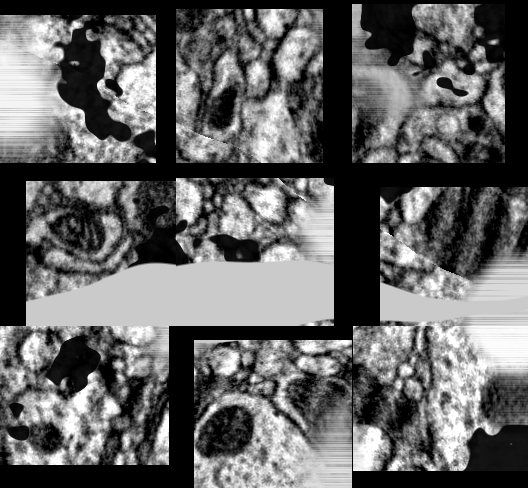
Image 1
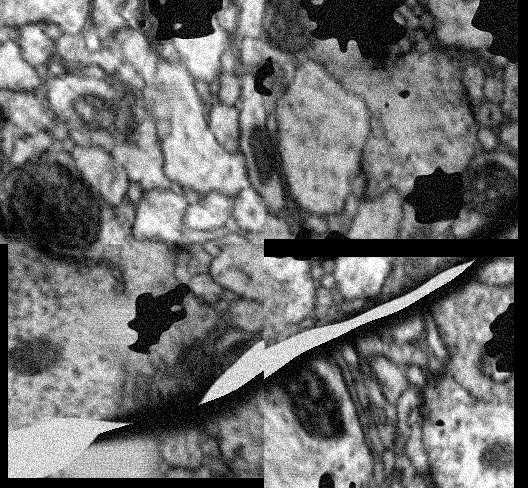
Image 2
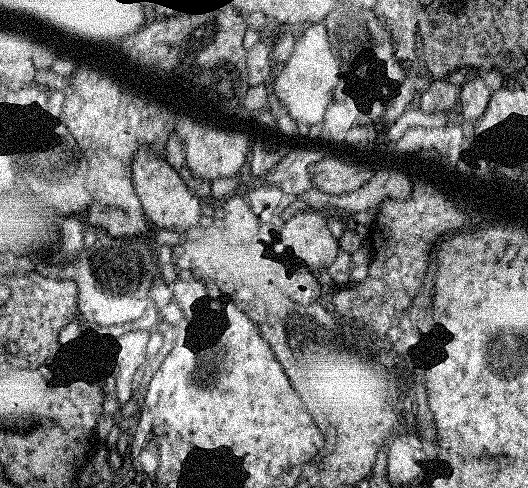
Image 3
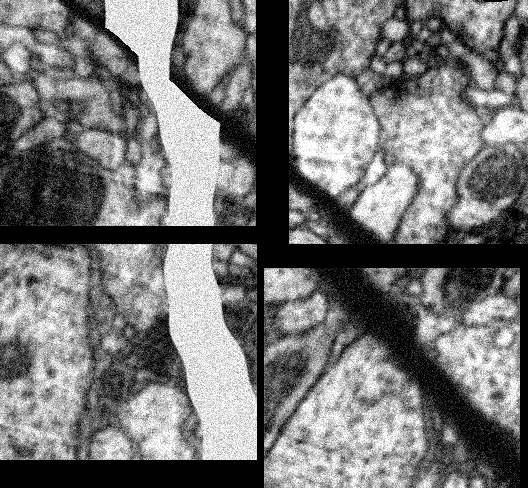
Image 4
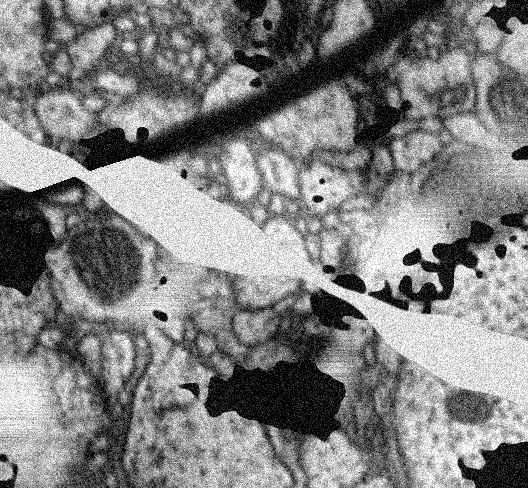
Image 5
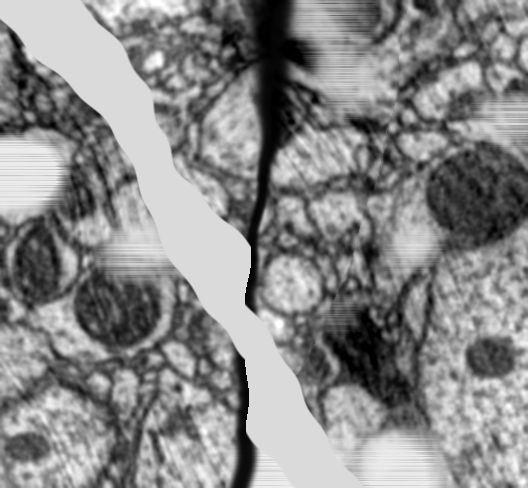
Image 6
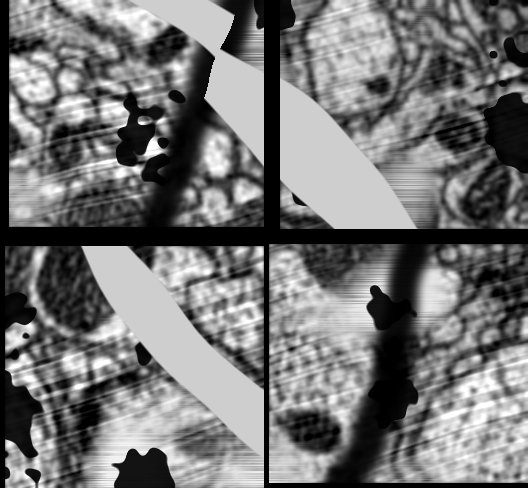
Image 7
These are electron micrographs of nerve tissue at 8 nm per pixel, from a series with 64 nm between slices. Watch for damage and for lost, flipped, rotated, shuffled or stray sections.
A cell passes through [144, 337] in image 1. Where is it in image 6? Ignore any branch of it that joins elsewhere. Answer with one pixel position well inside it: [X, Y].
[118, 307]

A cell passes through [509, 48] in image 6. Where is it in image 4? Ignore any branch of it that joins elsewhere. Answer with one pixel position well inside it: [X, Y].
[17, 59]

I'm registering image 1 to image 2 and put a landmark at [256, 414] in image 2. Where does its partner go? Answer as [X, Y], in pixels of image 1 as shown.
[296, 482]

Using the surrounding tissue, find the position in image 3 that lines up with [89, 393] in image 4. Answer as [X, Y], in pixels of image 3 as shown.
[426, 396]

